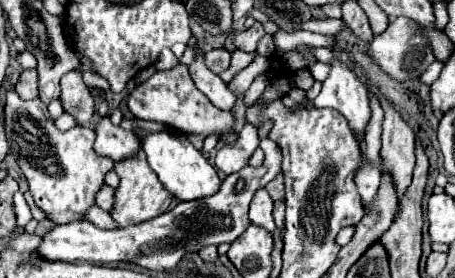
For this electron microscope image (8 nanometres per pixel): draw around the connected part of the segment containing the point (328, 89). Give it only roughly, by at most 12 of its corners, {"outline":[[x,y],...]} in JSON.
{"outline":[[334,57],[314,105],[338,109],[362,145],[372,117],[366,87]]}

